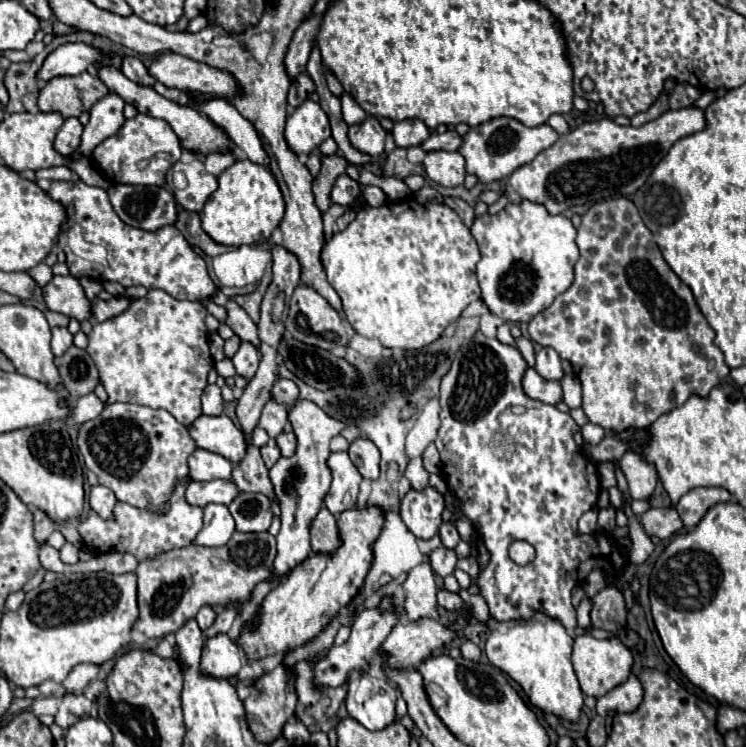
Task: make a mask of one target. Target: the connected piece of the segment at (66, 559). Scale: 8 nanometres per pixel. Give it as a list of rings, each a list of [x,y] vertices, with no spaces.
[[[66,542],[59,550],[60,559],[66,564],[76,564],[79,561],[79,549],[73,544]]]

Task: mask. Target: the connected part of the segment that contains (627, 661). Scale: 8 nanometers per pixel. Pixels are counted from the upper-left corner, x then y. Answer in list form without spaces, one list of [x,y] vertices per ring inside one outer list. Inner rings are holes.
[[[577,636],[575,638],[573,668],[575,668],[575,674],[579,678],[583,694],[597,696],[597,698],[603,696],[605,692],[623,684],[629,678],[631,666],[633,666],[631,650],[623,642],[619,642],[617,638],[611,638],[611,640],[595,640],[593,636]]]

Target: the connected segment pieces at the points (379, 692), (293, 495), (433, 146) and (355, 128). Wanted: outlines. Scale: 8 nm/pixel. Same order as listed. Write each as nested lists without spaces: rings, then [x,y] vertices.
[[[359,672],[349,678],[347,710],[359,724],[369,730],[383,730],[395,722],[397,690],[383,678],[375,678],[369,672]]]
[[[301,398],[293,406],[289,406],[287,414],[289,414],[293,432],[297,436],[297,450],[289,458],[279,458],[277,464],[269,470],[271,484],[275,488],[275,498],[281,508],[281,530],[277,534],[277,558],[273,564],[277,578],[271,582],[261,582],[255,588],[251,600],[245,602],[245,606],[243,606],[243,612],[241,612],[243,622],[251,622],[255,618],[257,608],[261,606],[263,598],[279,584],[279,578],[311,554],[311,544],[309,544],[311,520],[315,520],[315,516],[323,508],[323,498],[331,486],[331,470],[327,468],[327,456],[331,454],[329,440],[345,428],[343,422],[329,418],[317,404],[313,404],[309,400],[301,400]]]
[[[447,128],[443,132],[433,132],[423,144],[421,148],[425,152],[431,152],[431,150],[457,150],[461,146],[463,138],[453,130],[453,128]]]
[[[367,118],[365,122],[349,126],[349,142],[355,150],[363,154],[379,156],[385,144],[385,130],[375,118]]]

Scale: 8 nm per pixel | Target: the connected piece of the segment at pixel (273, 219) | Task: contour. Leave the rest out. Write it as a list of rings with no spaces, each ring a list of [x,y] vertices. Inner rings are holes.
[[[235,160],[235,164],[219,176],[219,188],[207,198],[201,212],[201,222],[203,230],[219,244],[253,246],[271,238],[283,214],[285,200],[271,170],[261,164],[251,164],[251,160]]]

